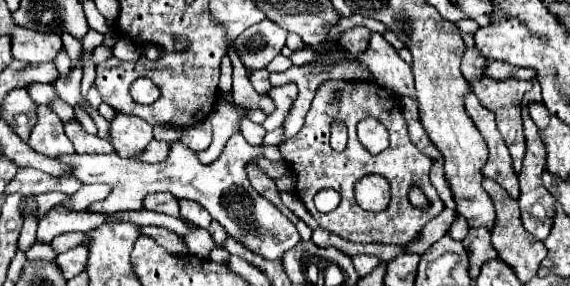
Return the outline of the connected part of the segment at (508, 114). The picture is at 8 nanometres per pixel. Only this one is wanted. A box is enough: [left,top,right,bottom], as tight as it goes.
[471,77,531,173]

